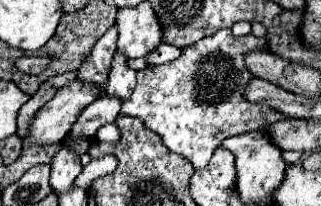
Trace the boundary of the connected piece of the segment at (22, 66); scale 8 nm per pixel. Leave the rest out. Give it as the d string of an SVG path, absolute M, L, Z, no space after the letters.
M18 58L16 60L16 68L22 70L24 74L40 74L42 70L46 70L50 64L50 58Z

